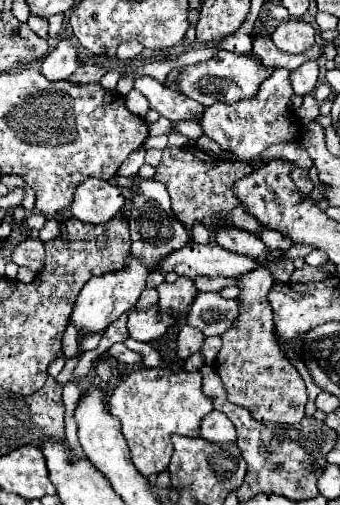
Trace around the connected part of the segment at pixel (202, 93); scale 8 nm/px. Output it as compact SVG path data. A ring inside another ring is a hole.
M220 51L208 61L184 67L176 79L176 85L190 99L202 103L204 107L210 107L212 103L218 101L236 103L242 99L250 99L252 95L256 95L260 83L268 79L268 75L272 75L272 69L264 69L262 63L252 55L236 55L230 51Z

